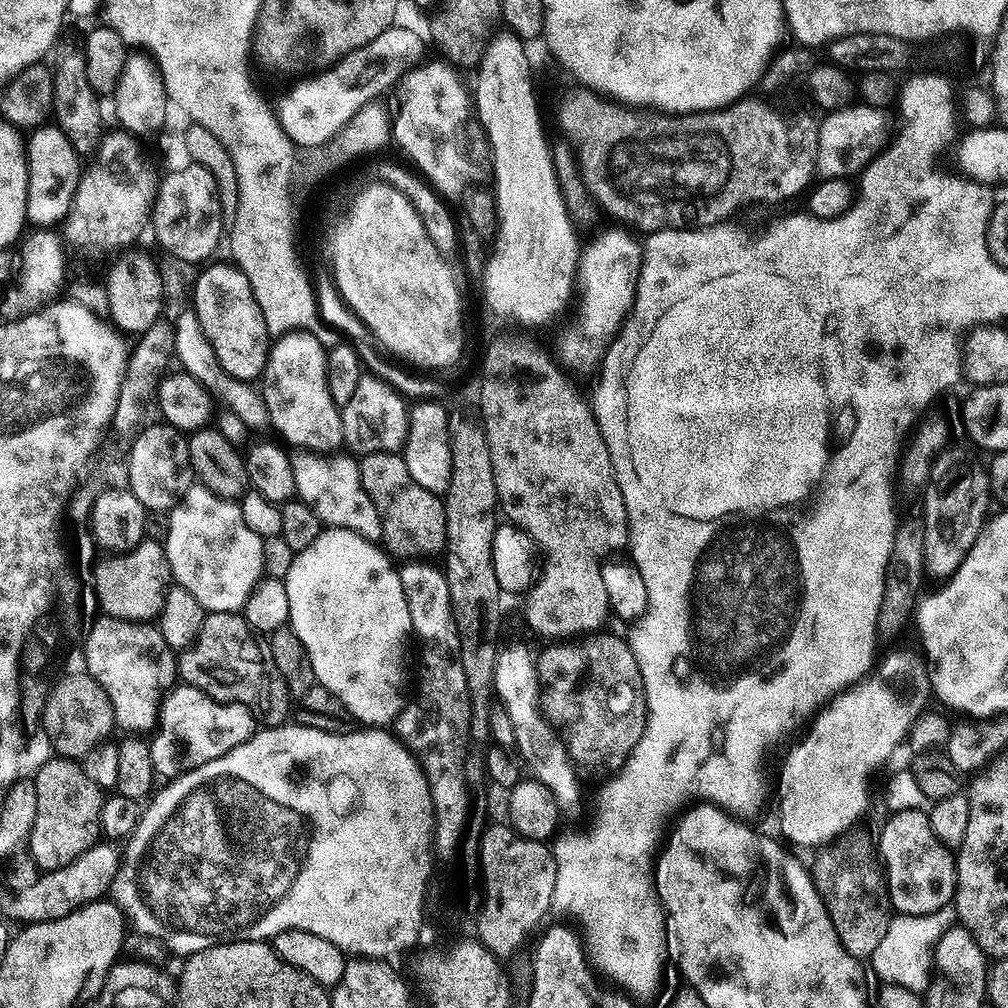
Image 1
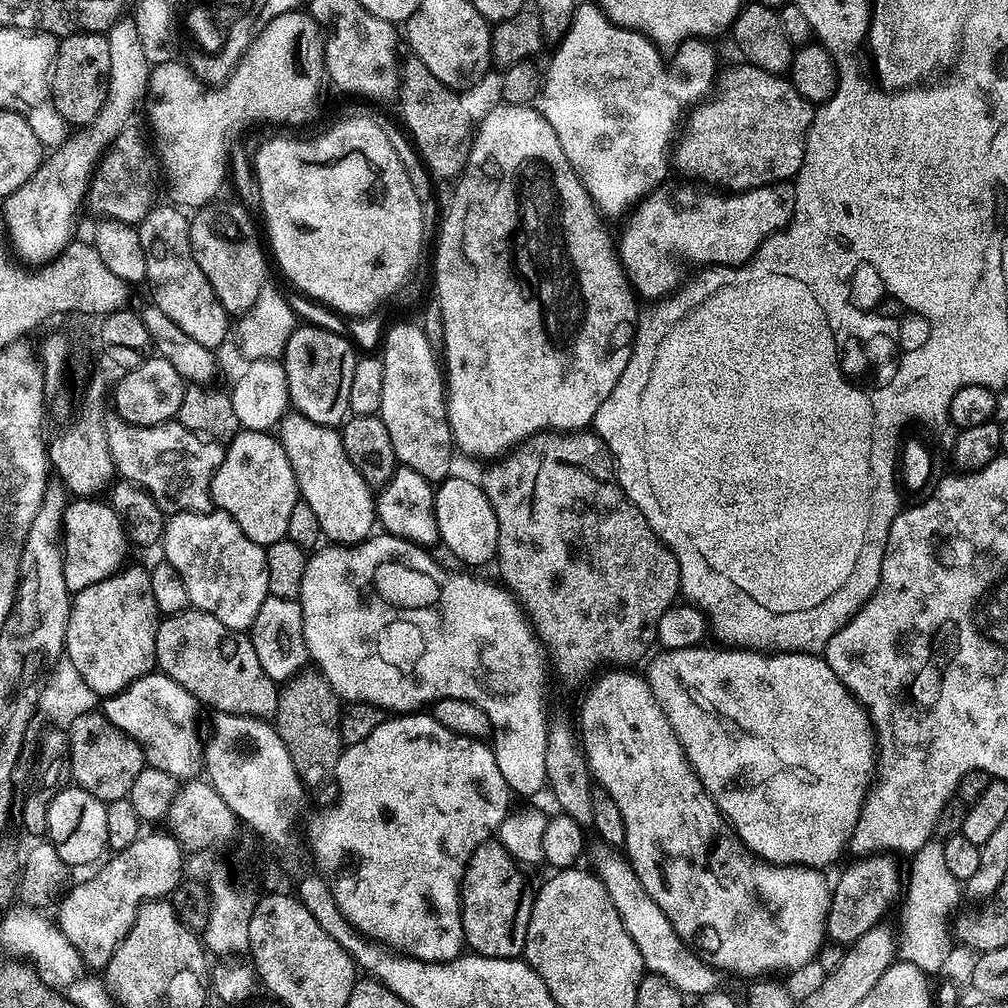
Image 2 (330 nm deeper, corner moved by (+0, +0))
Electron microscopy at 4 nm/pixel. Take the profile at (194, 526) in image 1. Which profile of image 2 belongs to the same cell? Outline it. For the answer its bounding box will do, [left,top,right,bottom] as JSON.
[163,510,270,632]

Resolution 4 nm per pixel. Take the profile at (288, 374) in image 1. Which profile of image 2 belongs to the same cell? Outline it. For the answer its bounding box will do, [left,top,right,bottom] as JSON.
[278,410,378,544]

